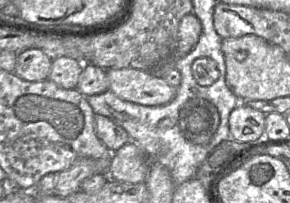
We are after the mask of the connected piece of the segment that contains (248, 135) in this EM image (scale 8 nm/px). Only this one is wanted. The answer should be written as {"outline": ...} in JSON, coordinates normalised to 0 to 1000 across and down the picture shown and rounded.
{"outline":[[[831,498],[790,576],[793,660],[824,700],[866,700],[914,670],[917,562]]]}

